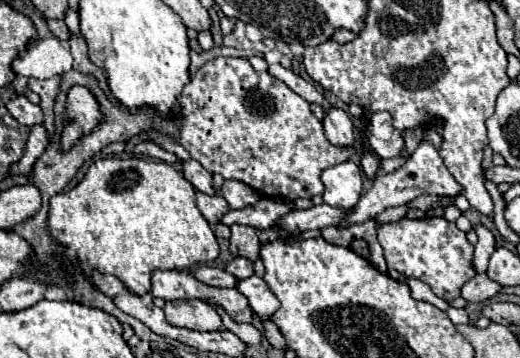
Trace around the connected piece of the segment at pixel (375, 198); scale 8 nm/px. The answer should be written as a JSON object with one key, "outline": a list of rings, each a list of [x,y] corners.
{"outline":[[[422,142],[416,152],[406,160],[404,166],[400,166],[398,170],[394,170],[392,174],[386,174],[386,172],[378,172],[376,174],[376,180],[374,180],[374,186],[358,200],[354,212],[348,214],[348,218],[340,224],[340,226],[348,226],[348,224],[358,224],[358,222],[364,222],[368,218],[374,218],[378,214],[382,214],[386,208],[390,206],[402,206],[418,196],[424,196],[424,194],[430,194],[430,196],[458,196],[462,194],[460,190],[460,184],[456,182],[456,178],[452,178],[452,174],[448,172],[448,168],[444,166],[444,160],[440,158],[438,150],[432,148],[430,144]]]}

